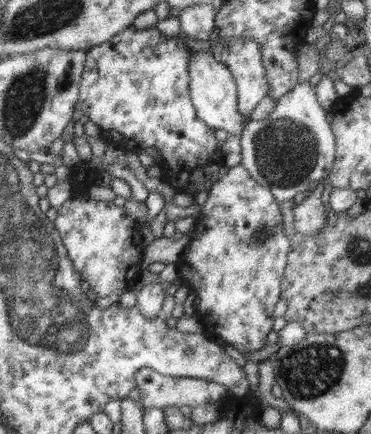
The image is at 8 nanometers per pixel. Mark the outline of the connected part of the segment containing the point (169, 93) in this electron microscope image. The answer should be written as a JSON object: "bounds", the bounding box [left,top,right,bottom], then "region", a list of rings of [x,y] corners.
{"bounds":[73,24,224,196],"region":[[[133,24],[115,34],[109,41],[87,50],[85,69],[75,106],[73,122],[82,115],[89,117],[101,131],[109,133],[109,139],[121,149],[140,150],[155,147],[160,151],[159,162],[171,175],[169,185],[175,191],[193,193],[194,196],[212,186],[213,178],[224,165],[219,140],[215,131],[198,119],[189,92],[189,59],[193,51],[177,37],[161,33],[156,26],[139,29]]]}

